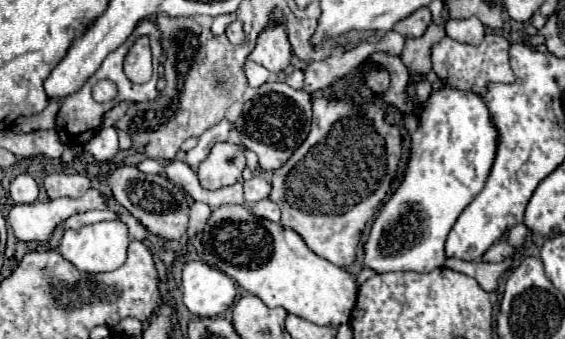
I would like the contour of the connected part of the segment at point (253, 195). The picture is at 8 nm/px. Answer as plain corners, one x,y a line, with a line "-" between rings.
253,175
249,181
243,181
243,189
245,189
245,201
251,205
251,203
257,203
261,199
267,199
269,193
271,193
271,185
269,181
265,181
263,177
259,175

